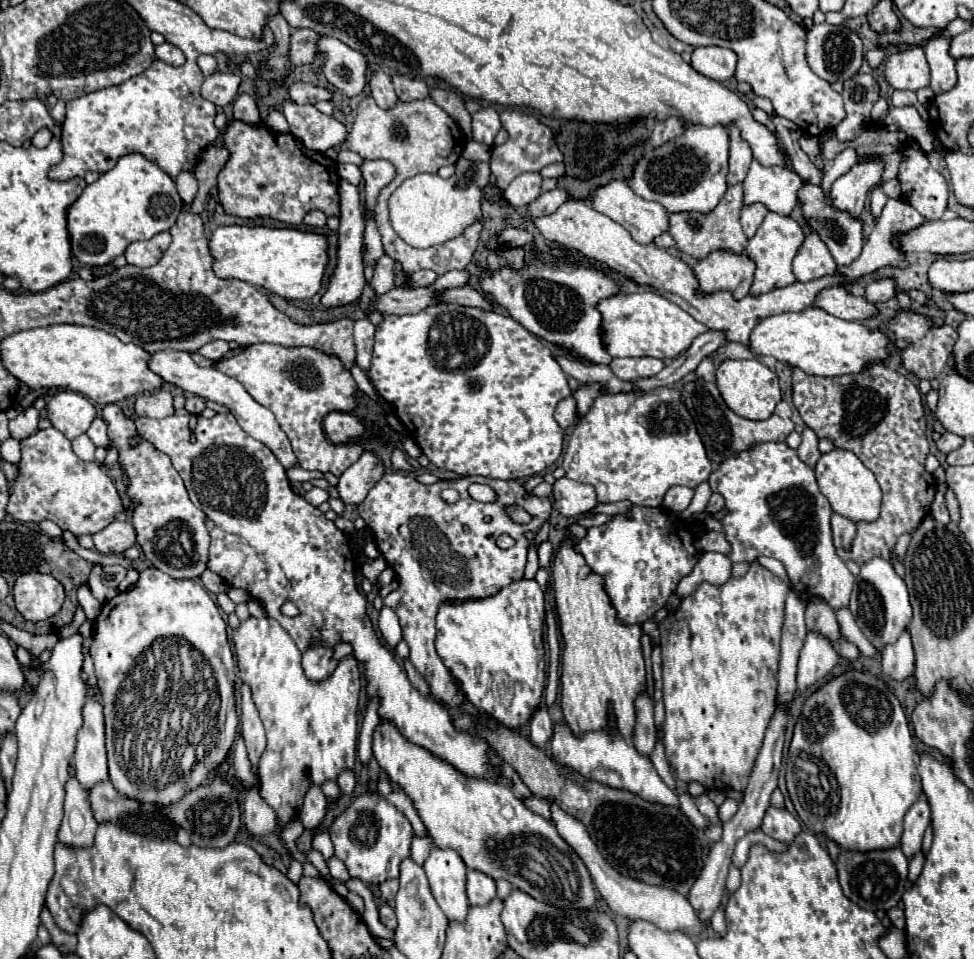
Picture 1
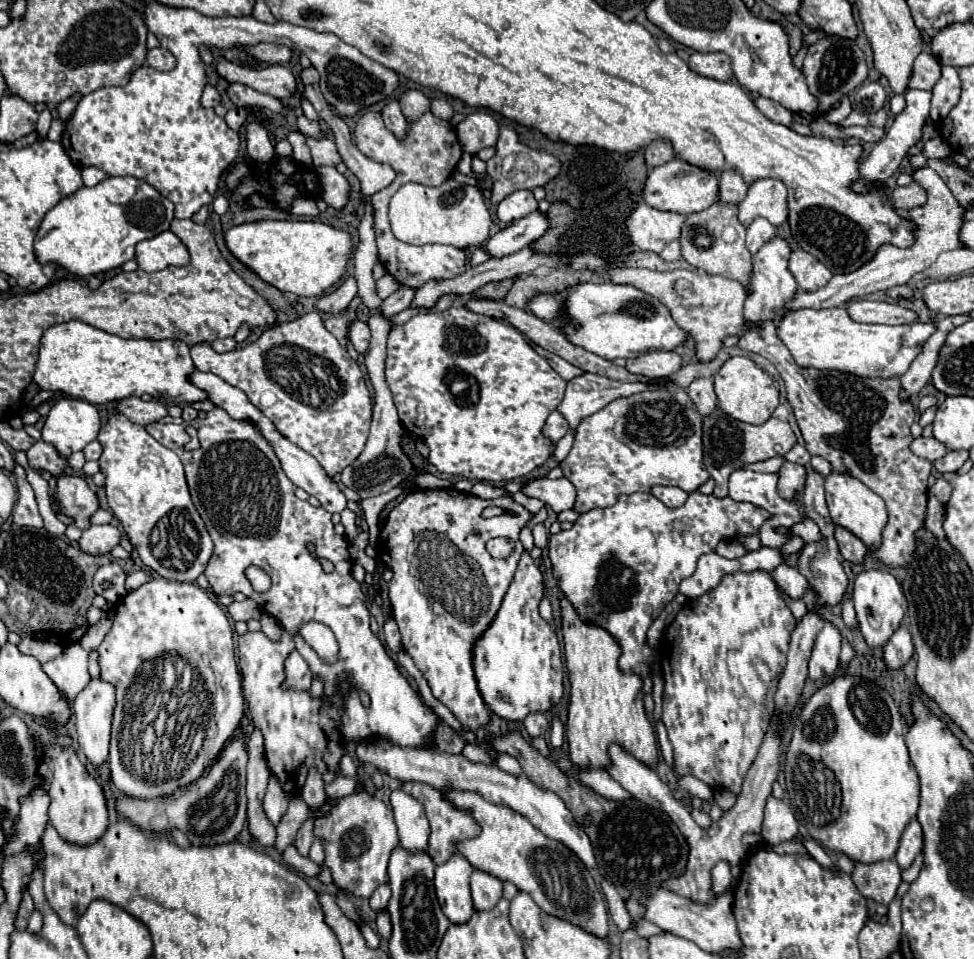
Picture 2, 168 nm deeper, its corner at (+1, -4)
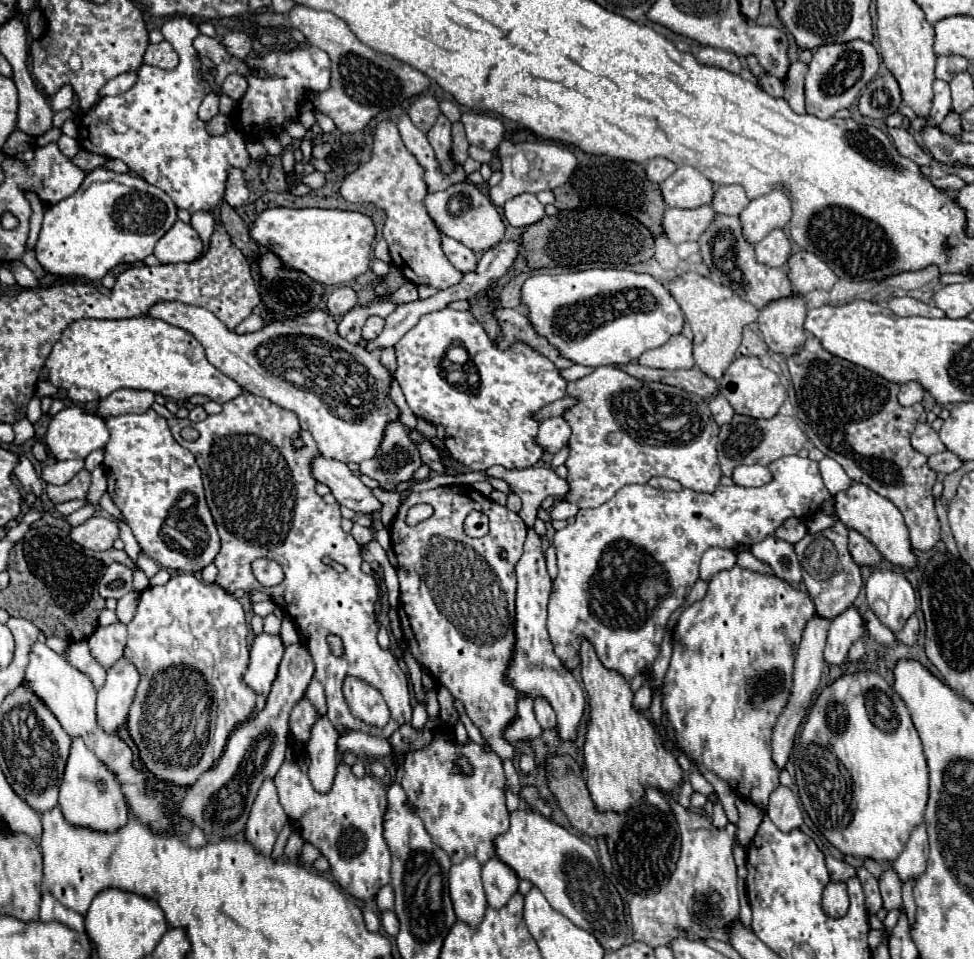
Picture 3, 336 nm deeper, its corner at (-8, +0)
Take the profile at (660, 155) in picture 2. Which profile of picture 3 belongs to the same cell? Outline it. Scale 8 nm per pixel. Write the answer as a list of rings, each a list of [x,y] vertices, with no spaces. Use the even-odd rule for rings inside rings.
[[[656,157],[650,159],[646,165],[646,175],[652,183],[662,183],[666,177],[670,177],[676,171],[676,163],[672,163],[666,157]]]

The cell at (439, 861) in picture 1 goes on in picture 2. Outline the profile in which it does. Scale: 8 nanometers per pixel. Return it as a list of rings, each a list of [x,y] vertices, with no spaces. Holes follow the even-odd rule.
[[[453,855],[435,871],[435,891],[451,923],[467,923],[475,911],[469,891],[471,863],[463,855]]]

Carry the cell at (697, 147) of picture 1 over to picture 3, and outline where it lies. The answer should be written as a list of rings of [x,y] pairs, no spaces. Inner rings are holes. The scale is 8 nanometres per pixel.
[[[678,167],[666,181],[660,183],[664,203],[668,207],[694,209],[710,205],[714,199],[714,185],[694,167]]]

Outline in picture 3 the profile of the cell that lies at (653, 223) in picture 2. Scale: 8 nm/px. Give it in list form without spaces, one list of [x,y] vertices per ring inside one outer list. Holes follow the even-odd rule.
[[[704,205],[696,209],[666,209],[662,219],[662,231],[664,237],[672,243],[684,243],[684,241],[696,241],[702,231],[712,223],[714,209]]]

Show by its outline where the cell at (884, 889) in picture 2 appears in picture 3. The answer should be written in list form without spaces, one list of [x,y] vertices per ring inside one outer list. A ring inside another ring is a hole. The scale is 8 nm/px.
[[[884,865],[884,871],[882,871],[882,877],[878,879],[880,883],[880,893],[882,893],[882,899],[884,899],[884,907],[890,911],[890,909],[900,909],[902,905],[902,897],[900,897],[900,891],[902,891],[902,881],[898,877],[898,873],[892,869],[892,865]]]

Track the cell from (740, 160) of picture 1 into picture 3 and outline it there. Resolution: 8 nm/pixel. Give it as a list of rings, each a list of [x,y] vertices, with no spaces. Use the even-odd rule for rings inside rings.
[[[722,185],[722,187],[716,187],[712,209],[722,215],[740,215],[746,203],[750,203],[750,199],[746,197],[746,191],[742,185]]]

